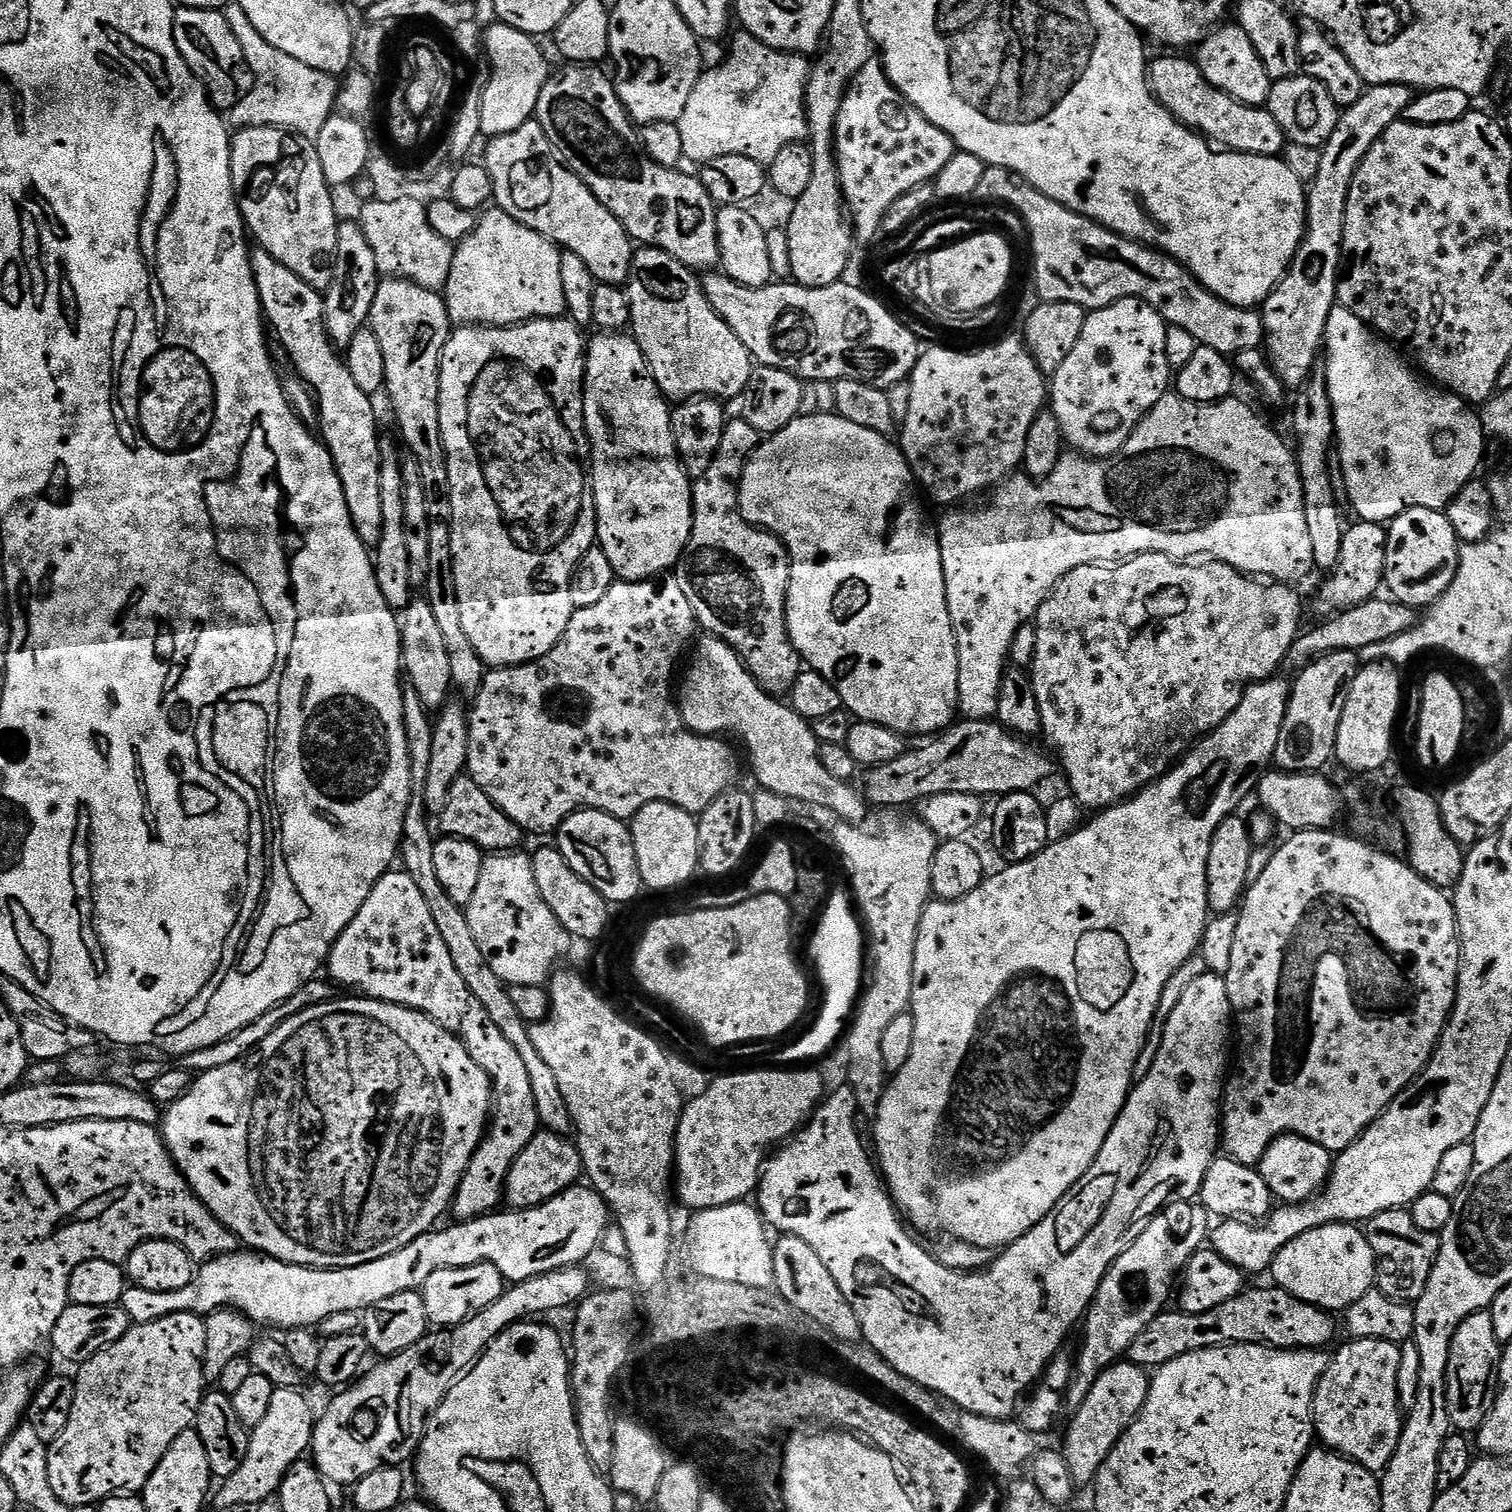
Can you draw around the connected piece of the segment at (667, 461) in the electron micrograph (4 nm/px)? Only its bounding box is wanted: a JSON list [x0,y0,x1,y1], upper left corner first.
[583,332,693,580]

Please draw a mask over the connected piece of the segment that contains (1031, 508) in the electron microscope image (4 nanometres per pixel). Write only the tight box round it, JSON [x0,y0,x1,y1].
[938,394,1316,720]

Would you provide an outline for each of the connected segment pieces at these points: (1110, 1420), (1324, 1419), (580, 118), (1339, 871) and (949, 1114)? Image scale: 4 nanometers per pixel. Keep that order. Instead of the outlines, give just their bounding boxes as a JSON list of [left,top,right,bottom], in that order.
[[1062,1362,1150,1485],[1312,1338,1404,1474],[535,66,720,274],[1222,830,1460,1165],[874,678,1290,1250]]

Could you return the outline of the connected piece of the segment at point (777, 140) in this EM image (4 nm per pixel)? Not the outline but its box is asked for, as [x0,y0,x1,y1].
[678,31,810,166]

